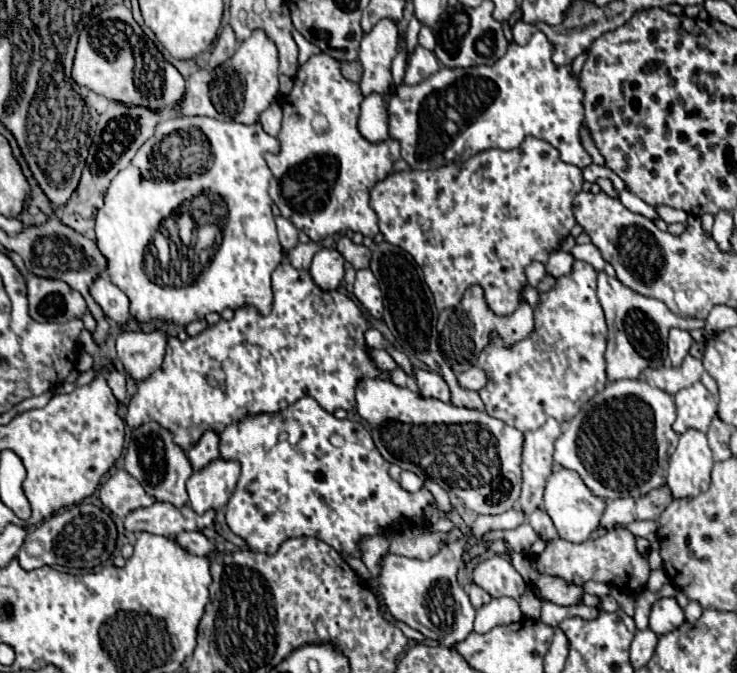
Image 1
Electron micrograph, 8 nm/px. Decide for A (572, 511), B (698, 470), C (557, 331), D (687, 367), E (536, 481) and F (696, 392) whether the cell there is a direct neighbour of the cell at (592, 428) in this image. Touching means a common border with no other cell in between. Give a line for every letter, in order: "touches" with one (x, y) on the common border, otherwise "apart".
A: touches (584, 483)
B: touches (668, 459)
C: touches (585, 403)
D: touches (656, 386)
E: touches (553, 444)
F: touches (674, 418)

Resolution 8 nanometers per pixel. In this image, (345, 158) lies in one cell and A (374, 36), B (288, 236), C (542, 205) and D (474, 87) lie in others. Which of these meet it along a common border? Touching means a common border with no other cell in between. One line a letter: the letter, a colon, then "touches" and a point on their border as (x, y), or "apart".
A: touches (360, 90)
B: touches (290, 221)
C: touches (369, 202)
D: touches (399, 145)

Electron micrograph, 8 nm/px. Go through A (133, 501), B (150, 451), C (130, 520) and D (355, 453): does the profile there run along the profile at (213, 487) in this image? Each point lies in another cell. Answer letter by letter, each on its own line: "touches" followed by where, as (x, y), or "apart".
A: apart
B: touches (186, 488)
C: touches (201, 513)
D: touches (237, 479)

